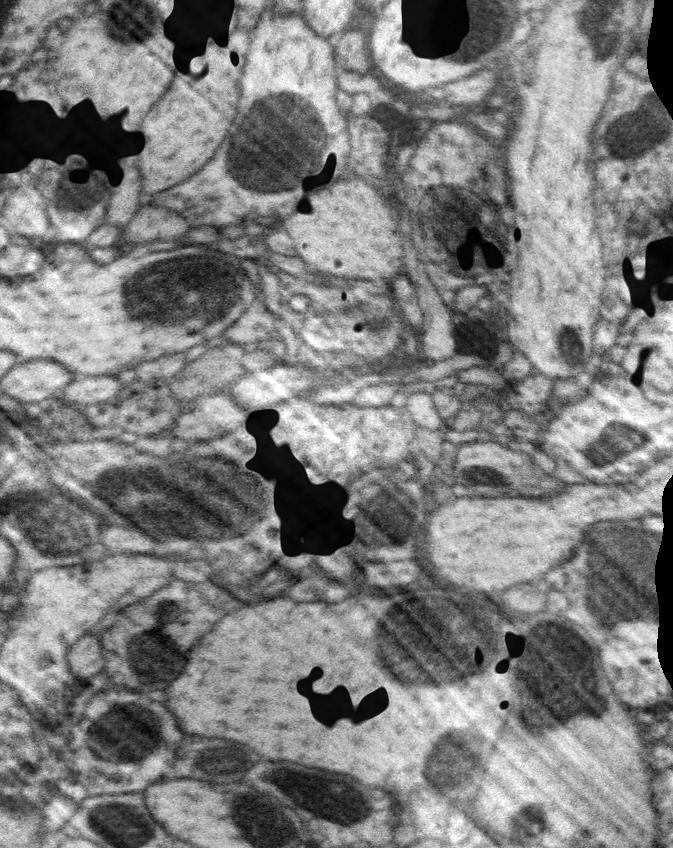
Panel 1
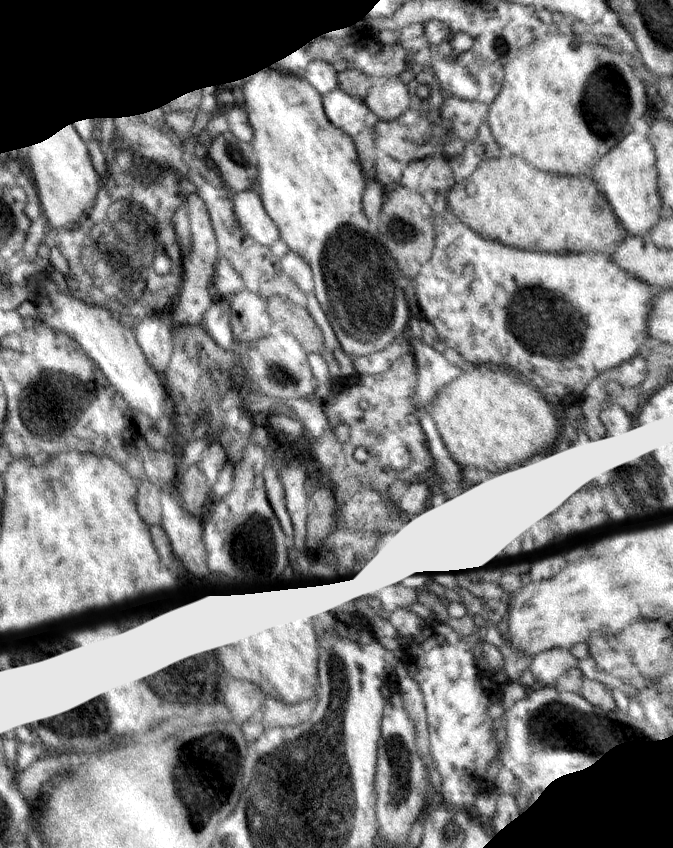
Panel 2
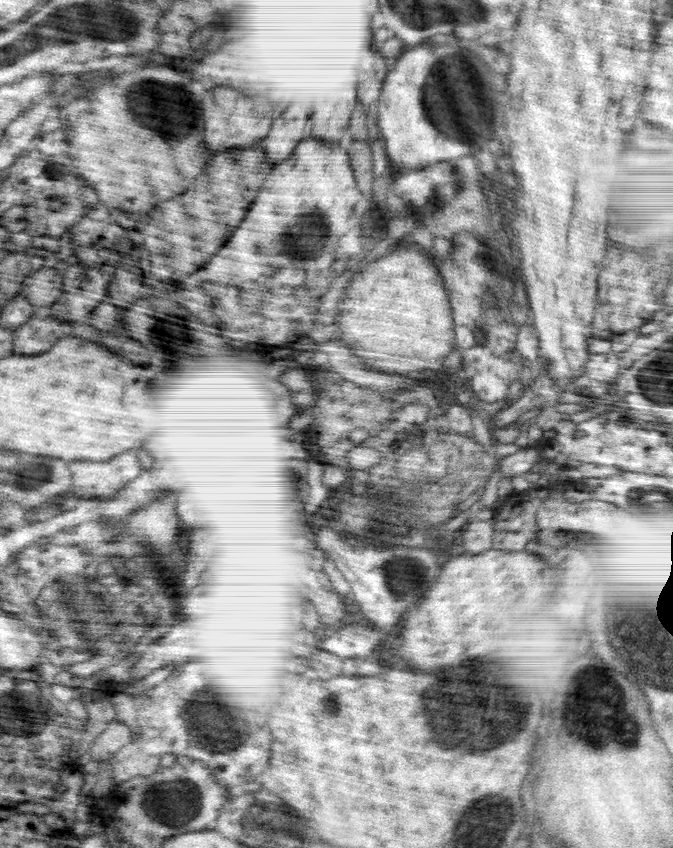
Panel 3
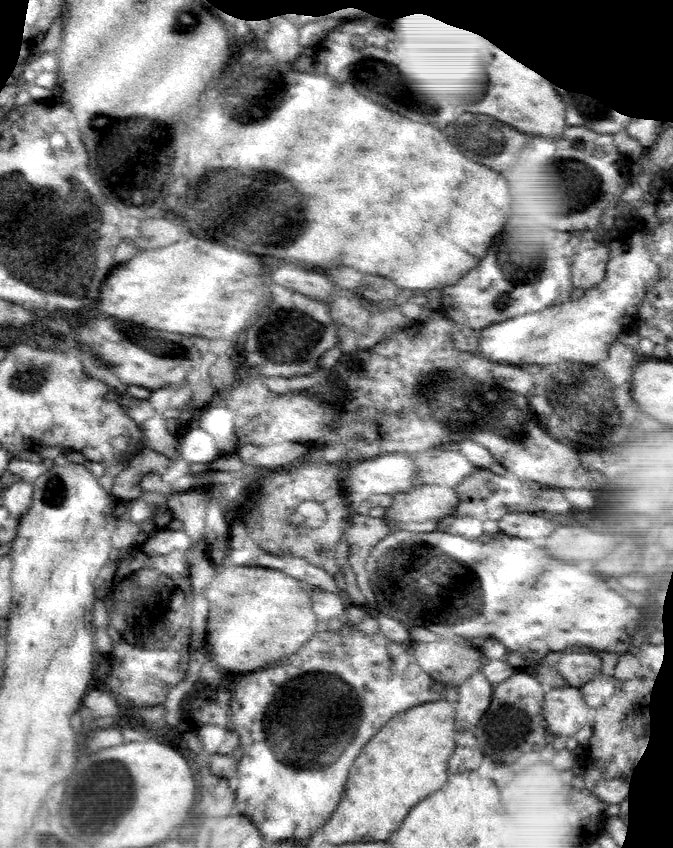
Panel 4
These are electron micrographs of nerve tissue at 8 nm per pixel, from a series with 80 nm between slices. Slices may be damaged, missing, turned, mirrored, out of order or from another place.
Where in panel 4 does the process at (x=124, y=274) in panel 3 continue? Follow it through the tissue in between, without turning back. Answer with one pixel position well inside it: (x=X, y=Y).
(x=409, y=757)

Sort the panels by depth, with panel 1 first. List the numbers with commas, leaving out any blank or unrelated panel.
1, 4, 2, 3

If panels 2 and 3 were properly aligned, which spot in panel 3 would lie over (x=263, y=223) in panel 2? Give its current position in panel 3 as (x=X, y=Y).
(x=120, y=466)

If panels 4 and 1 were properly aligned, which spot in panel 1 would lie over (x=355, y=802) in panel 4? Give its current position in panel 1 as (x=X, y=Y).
(x=224, y=84)

